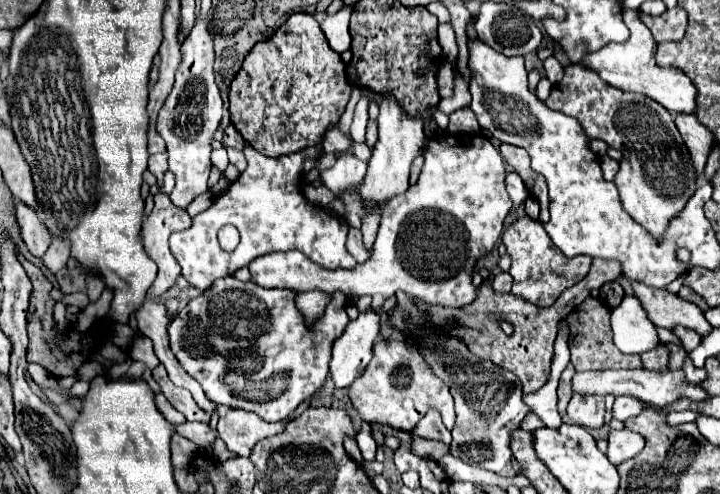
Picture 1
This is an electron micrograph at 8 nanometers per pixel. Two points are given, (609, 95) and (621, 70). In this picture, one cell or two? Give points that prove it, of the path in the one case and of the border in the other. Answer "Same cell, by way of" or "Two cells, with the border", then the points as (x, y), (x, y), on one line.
Two cells, with the border (581, 64), (599, 73), (599, 76), (608, 85), (616, 86), (627, 92), (644, 94), (659, 102), (660, 105), (665, 106), (673, 114)

